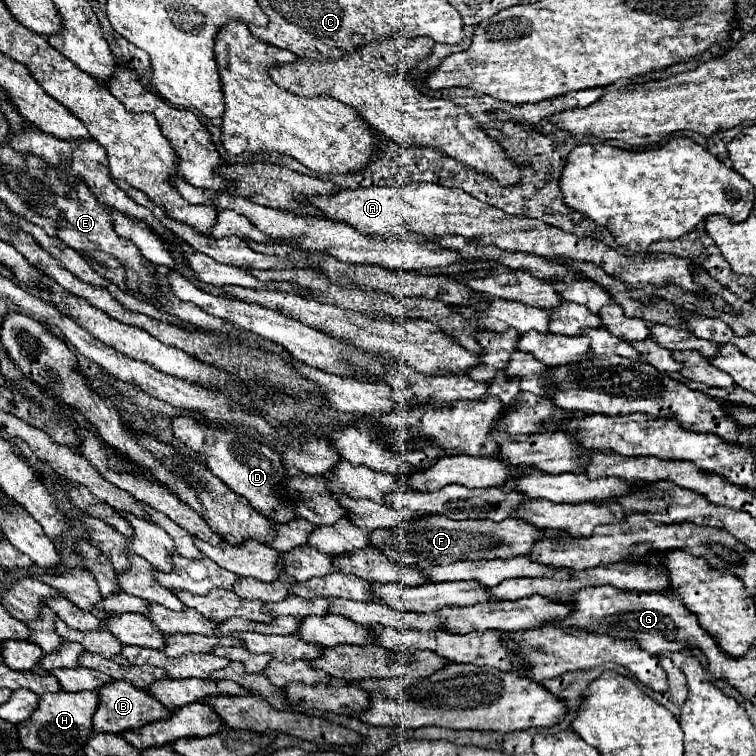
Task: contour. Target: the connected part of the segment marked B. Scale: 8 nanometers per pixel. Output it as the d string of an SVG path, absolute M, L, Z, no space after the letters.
M115 680L113 684L107 684L97 692L101 696L101 704L97 708L97 716L93 718L93 726L97 732L109 732L109 734L121 734L125 730L137 730L151 722L167 720L173 712L163 706L155 696L151 696L147 690L139 690L129 680Z

